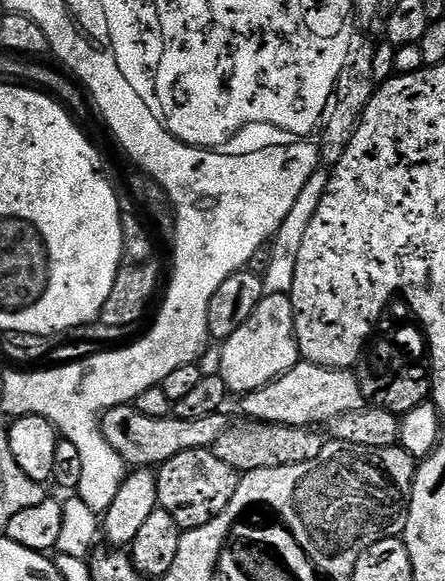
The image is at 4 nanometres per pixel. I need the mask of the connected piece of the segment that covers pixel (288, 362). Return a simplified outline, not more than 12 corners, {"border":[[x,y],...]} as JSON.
{"border":[[265,295],[220,344],[240,397],[301,359],[293,300]]}

